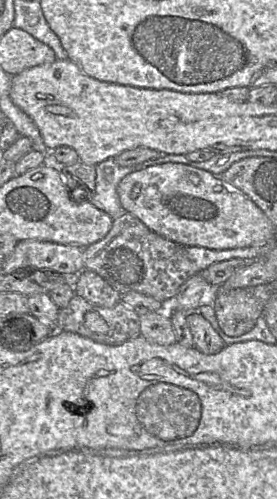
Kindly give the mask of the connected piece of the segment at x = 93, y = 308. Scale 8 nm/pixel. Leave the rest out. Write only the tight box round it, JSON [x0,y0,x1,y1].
[55,294,141,345]

